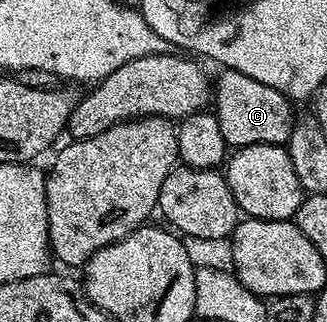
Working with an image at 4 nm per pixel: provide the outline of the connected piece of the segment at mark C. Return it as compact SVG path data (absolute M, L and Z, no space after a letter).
M227 68L218 73L211 92L211 104L226 145L233 150L256 144L288 145L291 130L295 127L294 105L289 97L279 90L271 90L271 86L263 86L263 82L255 82L255 78L247 78L247 74L239 74L239 70Z

